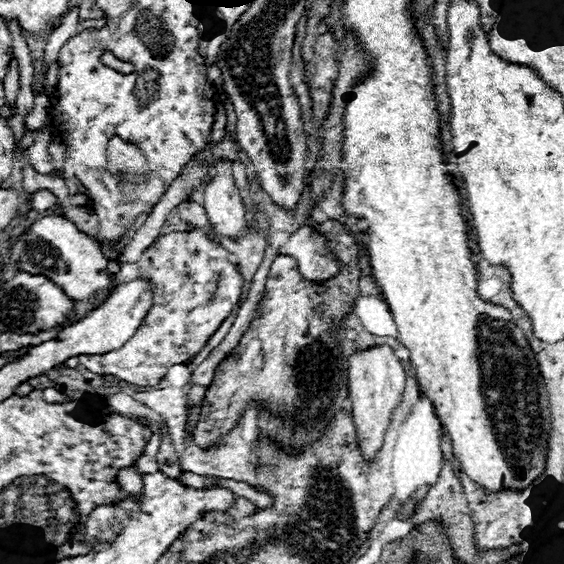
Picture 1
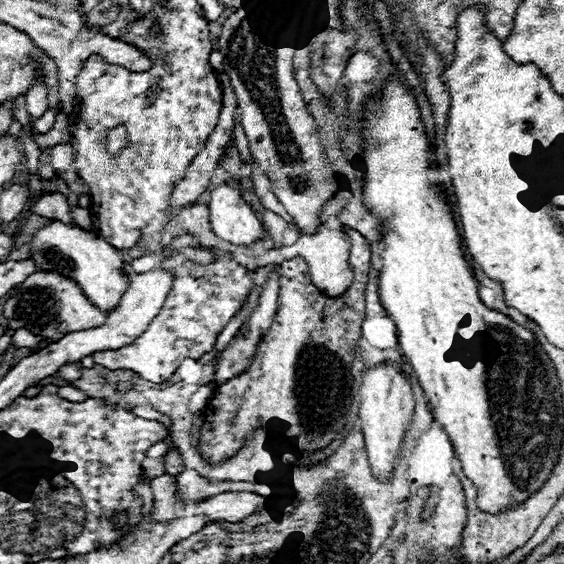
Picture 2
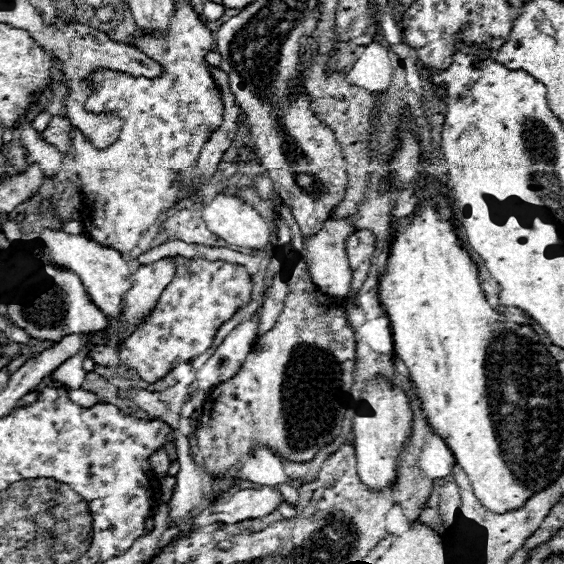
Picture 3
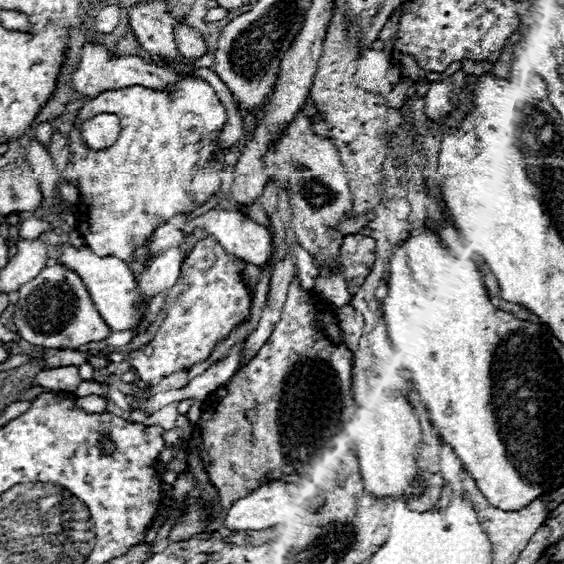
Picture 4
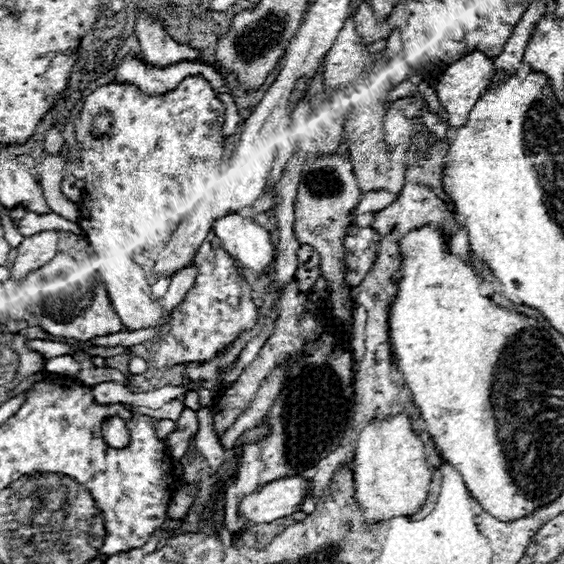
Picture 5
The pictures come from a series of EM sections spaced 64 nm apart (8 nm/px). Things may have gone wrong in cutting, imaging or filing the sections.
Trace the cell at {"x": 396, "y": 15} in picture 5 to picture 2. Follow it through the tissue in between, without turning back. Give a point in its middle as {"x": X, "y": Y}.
{"x": 436, "y": 12}

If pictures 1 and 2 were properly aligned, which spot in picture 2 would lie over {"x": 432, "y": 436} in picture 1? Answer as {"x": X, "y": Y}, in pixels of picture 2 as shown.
{"x": 438, "y": 437}

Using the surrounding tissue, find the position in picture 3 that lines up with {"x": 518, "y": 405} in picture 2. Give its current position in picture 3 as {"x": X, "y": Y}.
{"x": 518, "y": 403}

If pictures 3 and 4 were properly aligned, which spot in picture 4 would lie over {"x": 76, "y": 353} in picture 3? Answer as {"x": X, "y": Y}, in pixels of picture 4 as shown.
{"x": 73, "y": 359}

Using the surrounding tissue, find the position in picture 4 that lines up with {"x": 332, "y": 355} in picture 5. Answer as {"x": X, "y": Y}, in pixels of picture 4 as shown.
{"x": 328, "y": 360}

